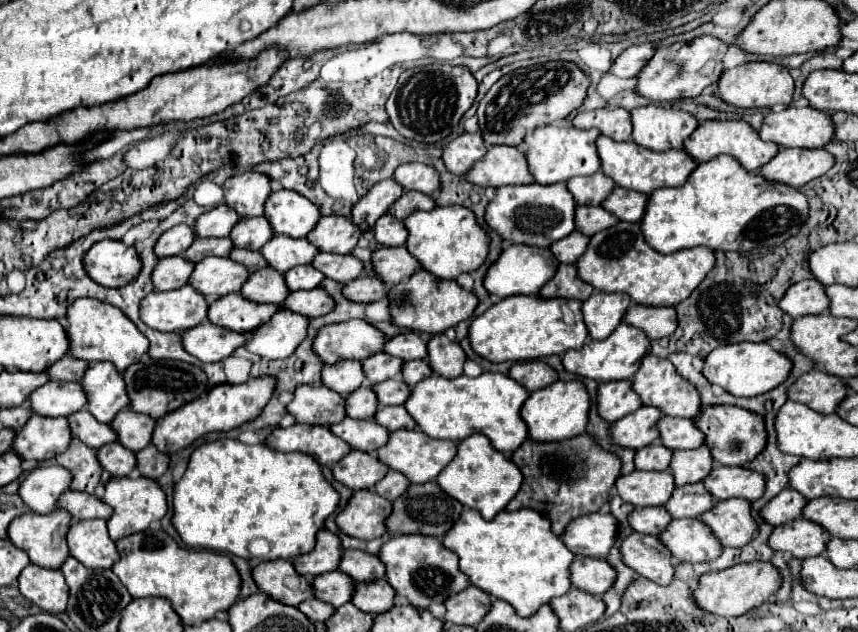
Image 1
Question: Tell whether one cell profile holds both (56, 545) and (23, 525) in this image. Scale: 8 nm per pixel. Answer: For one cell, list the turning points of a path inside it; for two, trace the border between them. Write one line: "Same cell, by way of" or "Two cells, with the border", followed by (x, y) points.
Same cell, by way of (53, 546), (37, 537)

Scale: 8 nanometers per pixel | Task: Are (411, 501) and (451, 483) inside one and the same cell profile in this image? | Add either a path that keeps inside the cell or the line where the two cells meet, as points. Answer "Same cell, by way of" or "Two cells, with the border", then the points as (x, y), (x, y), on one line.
Two cells, with the border (436, 481), (446, 494), (449, 494), (454, 500), (461, 502), (464, 509)

